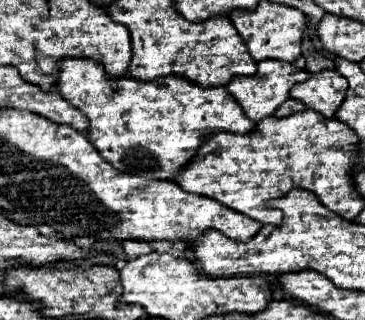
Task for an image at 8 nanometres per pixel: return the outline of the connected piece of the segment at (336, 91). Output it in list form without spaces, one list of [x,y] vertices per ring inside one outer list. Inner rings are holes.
[[[322,70],[318,74],[312,74],[310,80],[296,84],[290,90],[290,96],[294,100],[300,100],[306,108],[312,108],[320,112],[326,118],[334,118],[336,110],[346,98],[348,80],[340,76],[336,70]]]

